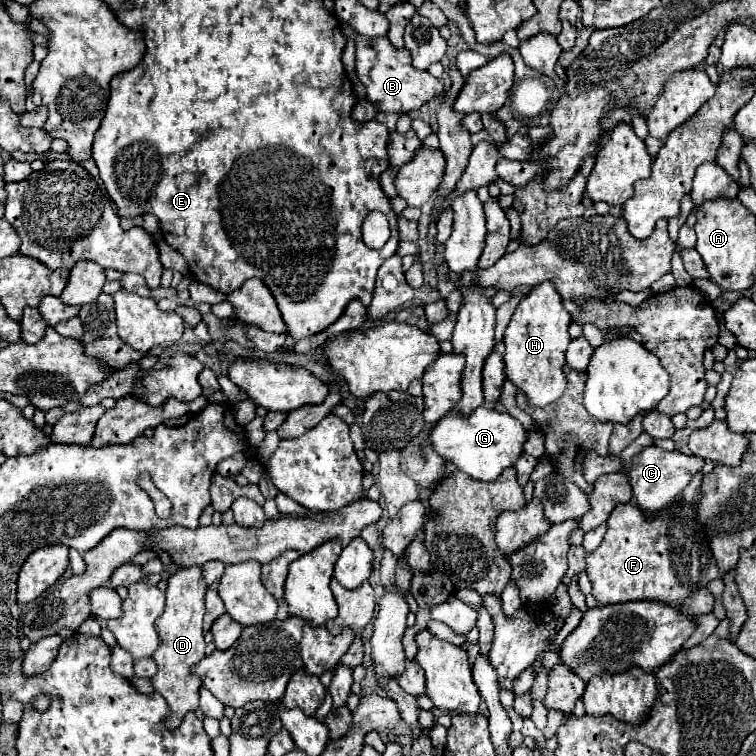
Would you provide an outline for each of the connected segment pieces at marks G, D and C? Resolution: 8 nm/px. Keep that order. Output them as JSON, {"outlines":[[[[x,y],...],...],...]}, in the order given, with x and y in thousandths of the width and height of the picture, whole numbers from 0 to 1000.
{"outlines":[[[[636,536],[620,549],[599,541],[581,560],[570,565],[567,583],[573,597],[586,604],[591,615],[602,615],[607,623],[623,628],[634,636],[655,636],[665,620],[676,618],[681,607],[689,602],[689,589],[694,583],[692,562],[668,544],[647,541],[647,536]]],[[[237,750],[231,755],[231,761],[226,758],[221,763],[221,782],[218,782],[218,806],[216,806],[216,813],[210,816],[208,821],[208,829],[210,829],[210,840],[213,840],[213,853],[210,858],[202,864],[202,872],[208,877],[208,890],[205,896],[200,896],[200,903],[205,909],[205,914],[210,919],[218,922],[218,927],[224,930],[226,935],[226,946],[221,951],[221,959],[224,962],[234,962],[242,951],[242,946],[247,940],[255,940],[263,935],[263,922],[261,922],[261,914],[266,909],[266,898],[255,890],[255,880],[263,877],[269,869],[271,869],[271,848],[269,848],[269,832],[266,832],[266,824],[269,824],[269,813],[271,813],[271,782],[274,782],[274,771],[269,769],[269,755],[266,750]]],[[[853,591],[848,599],[843,599],[835,610],[835,620],[829,626],[832,639],[837,644],[837,655],[845,665],[845,671],[853,679],[866,679],[877,671],[882,671],[914,636],[914,631],[930,618],[930,607],[919,602],[906,602],[901,597],[880,597],[874,591]]]]}

